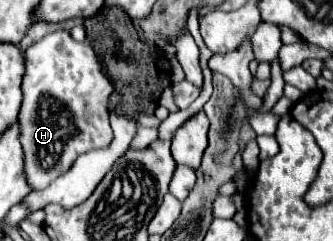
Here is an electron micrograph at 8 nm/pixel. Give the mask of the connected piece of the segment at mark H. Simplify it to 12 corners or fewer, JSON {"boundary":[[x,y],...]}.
{"boundary":[[67,29],[25,51],[19,113],[41,191],[113,139],[113,83]]}

